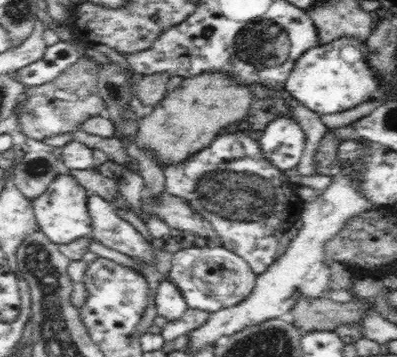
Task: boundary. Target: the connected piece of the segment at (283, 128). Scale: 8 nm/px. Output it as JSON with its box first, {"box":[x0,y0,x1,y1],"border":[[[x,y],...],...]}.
{"box":[257,116,306,172],"border":[[[282,116],[257,134],[257,142],[264,158],[286,172],[300,163],[306,148],[306,134],[294,117]]]}

